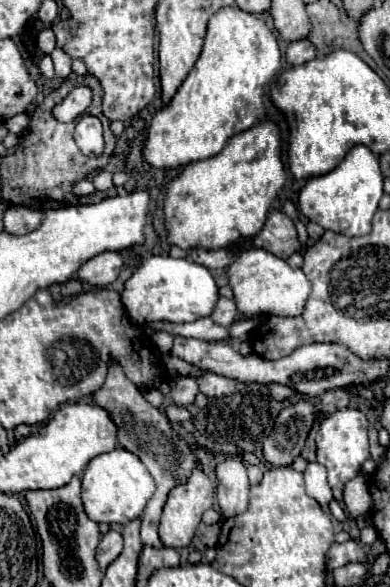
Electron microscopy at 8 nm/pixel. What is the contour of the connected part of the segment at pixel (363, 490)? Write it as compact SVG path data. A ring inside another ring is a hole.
M358 475L344 485L344 503L350 517L354 519L372 511L372 497L368 489L368 479L364 475Z

